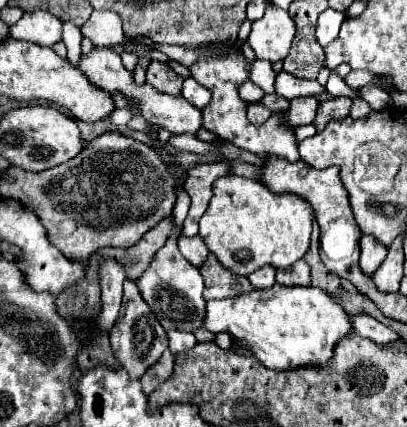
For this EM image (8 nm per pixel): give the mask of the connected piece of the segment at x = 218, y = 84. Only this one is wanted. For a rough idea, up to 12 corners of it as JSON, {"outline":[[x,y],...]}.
{"outline":[[240,47],[206,49],[188,69],[212,93],[202,127],[258,157],[300,159],[294,129],[318,101],[296,97],[262,125],[246,119]]}

